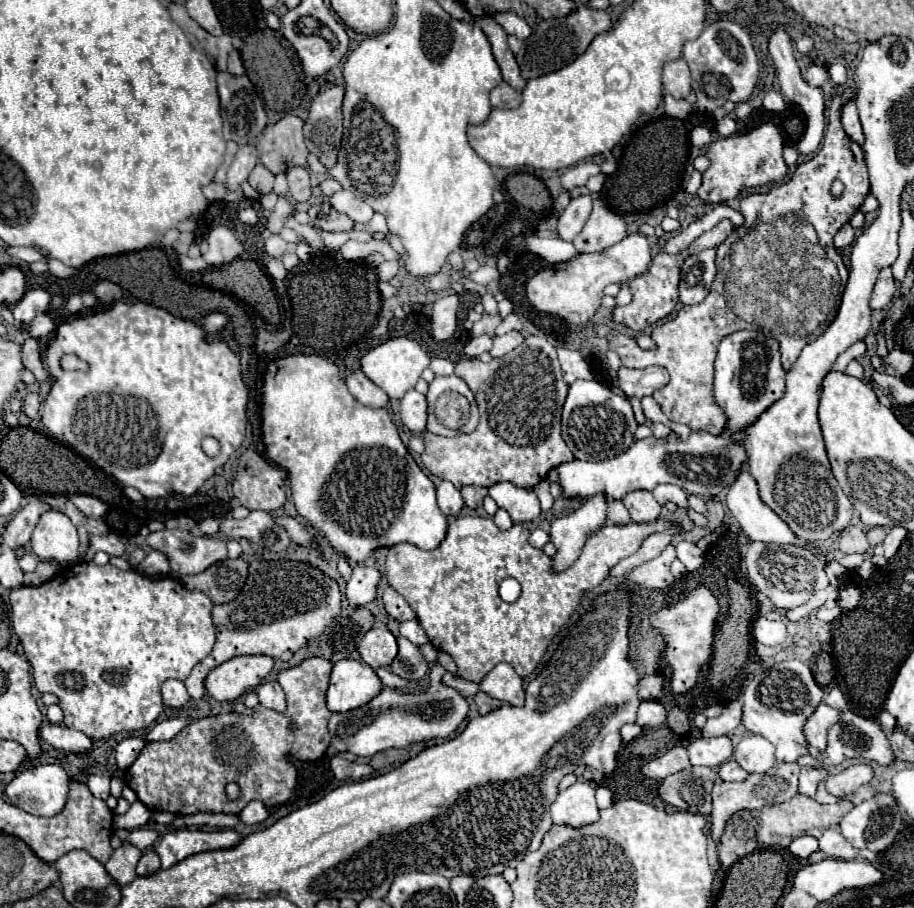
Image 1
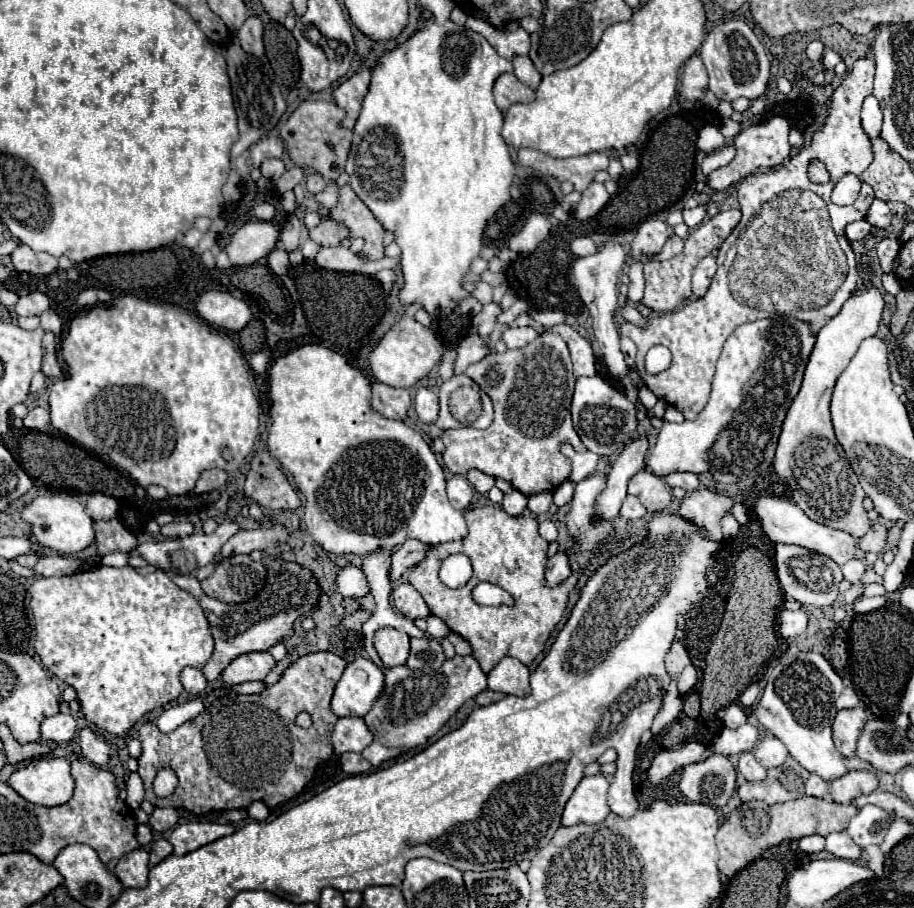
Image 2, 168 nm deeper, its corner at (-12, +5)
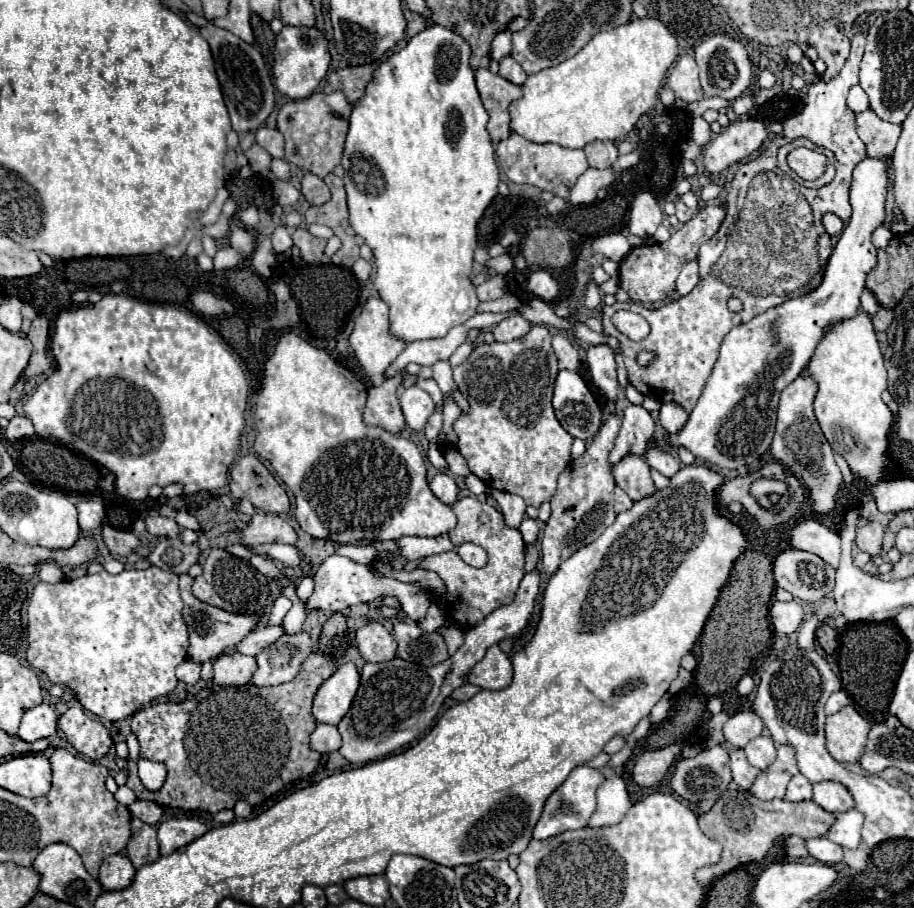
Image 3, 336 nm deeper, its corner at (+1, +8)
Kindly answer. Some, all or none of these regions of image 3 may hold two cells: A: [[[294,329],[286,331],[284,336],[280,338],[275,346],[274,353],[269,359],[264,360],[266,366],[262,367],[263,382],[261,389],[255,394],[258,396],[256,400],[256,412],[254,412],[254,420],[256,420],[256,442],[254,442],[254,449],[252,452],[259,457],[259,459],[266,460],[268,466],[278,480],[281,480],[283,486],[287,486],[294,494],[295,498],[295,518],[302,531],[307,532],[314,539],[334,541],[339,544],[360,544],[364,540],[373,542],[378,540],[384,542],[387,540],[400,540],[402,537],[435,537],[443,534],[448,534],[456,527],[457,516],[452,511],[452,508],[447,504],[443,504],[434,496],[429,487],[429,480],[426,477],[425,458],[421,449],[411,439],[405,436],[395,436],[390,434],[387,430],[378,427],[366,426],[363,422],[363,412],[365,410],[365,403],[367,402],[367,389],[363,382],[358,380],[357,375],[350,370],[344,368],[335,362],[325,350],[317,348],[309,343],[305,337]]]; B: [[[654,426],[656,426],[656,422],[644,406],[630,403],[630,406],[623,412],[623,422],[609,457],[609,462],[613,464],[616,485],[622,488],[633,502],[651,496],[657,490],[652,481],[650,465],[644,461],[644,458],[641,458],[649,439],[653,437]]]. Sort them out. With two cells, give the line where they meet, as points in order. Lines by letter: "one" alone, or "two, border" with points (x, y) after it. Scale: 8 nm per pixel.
A: one
B: two, border (640, 455), (626, 453), (613, 465)

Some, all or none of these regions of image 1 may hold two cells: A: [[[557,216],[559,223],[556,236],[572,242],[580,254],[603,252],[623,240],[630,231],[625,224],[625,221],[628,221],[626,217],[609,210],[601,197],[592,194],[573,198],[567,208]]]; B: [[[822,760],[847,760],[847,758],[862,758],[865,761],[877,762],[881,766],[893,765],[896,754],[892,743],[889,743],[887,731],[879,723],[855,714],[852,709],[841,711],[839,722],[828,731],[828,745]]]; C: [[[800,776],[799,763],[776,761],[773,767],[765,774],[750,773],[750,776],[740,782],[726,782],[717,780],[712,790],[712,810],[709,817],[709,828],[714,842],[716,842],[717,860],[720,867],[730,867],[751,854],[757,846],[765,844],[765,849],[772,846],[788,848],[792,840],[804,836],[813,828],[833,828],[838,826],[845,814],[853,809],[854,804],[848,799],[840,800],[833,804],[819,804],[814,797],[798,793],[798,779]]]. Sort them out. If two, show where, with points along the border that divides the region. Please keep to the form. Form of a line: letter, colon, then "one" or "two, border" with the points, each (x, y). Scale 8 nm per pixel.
A: two, border (595, 196), (590, 214), (572, 241)
B: one
C: two, border (797, 793), (780, 803), (738, 810), (726, 821), (718, 837), (718, 843)

